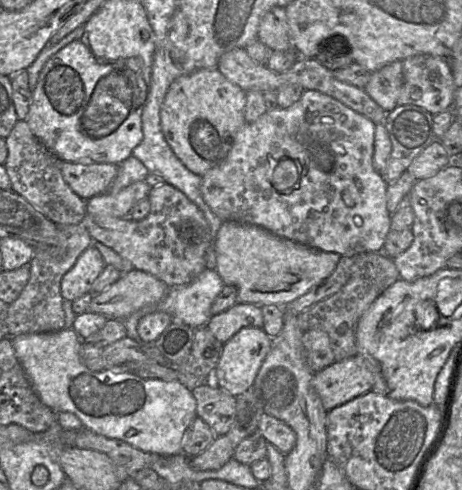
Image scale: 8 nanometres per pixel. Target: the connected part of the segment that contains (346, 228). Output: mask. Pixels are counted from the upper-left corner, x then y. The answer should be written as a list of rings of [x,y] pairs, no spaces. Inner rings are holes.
[[[304,90],[301,98],[288,108],[276,107],[267,109],[256,121],[245,123],[236,133],[231,150],[226,159],[219,165],[209,169],[201,177],[201,193],[205,203],[222,221],[236,221],[260,226],[272,234],[288,239],[310,248],[339,254],[341,257],[353,257],[365,252],[383,252],[388,233],[391,231],[391,214],[386,206],[386,190],[388,184],[373,168],[375,124],[365,116],[344,105],[339,100],[316,90]],[[282,159],[294,160],[299,168],[299,180],[290,189],[277,192],[272,186],[272,174]]]

